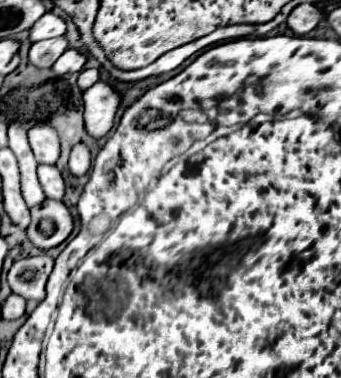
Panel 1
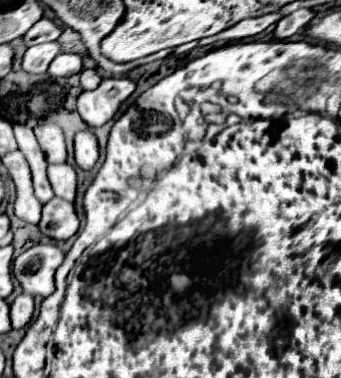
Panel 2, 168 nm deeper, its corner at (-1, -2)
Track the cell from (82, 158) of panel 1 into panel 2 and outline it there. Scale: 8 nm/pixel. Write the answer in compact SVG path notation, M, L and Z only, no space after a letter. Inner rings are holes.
M82 131L74 139L74 159L82 171L90 171L98 161L98 139L92 131Z

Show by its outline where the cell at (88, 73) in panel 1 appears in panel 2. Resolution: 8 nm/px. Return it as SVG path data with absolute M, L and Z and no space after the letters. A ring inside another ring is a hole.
M84 69L80 73L80 87L82 89L96 89L100 85L100 81L102 81L102 77L96 69Z

